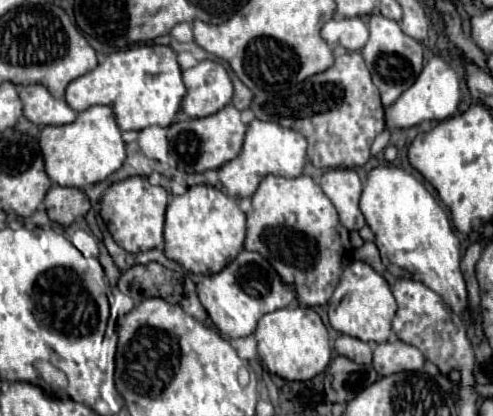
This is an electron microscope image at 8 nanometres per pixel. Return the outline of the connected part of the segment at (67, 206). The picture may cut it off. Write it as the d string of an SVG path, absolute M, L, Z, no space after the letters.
M55 185L47 191L43 203L49 219L65 227L89 211L89 199L77 187Z

